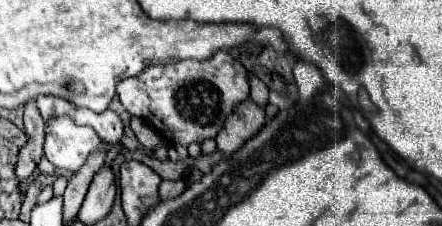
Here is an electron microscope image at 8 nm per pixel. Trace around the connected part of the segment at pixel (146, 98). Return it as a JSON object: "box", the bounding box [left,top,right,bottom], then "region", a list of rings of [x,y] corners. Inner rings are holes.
{"box":[117,50,249,146],"region":[[[219,50],[211,60],[181,60],[173,64],[161,64],[161,66],[149,66],[139,76],[125,78],[117,84],[117,94],[121,98],[121,104],[133,114],[143,118],[147,124],[151,124],[163,138],[167,138],[171,144],[179,142],[183,146],[191,142],[203,142],[205,138],[215,138],[221,130],[225,118],[233,112],[235,104],[249,98],[249,80],[247,70],[239,60],[235,60],[227,50]]]}

